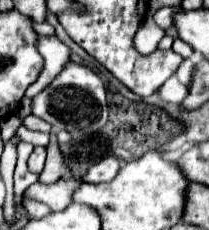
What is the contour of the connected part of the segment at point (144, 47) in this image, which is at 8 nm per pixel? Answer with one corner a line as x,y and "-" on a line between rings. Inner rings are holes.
145,18
143,24
139,26
139,32
135,32
135,50
139,54
149,54
155,52
159,46
159,40
165,36
165,32
153,22
153,18

